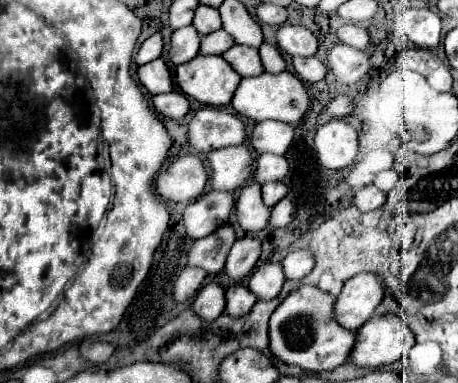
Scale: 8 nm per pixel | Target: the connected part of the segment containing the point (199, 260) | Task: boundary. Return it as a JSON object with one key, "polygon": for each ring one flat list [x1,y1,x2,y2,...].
{"polygon":[[225,224,223,228,217,228,217,232,197,240,189,250,189,266,199,266,209,274,217,274,223,270,223,264,227,260,227,254,235,242,235,232,231,224]]}

